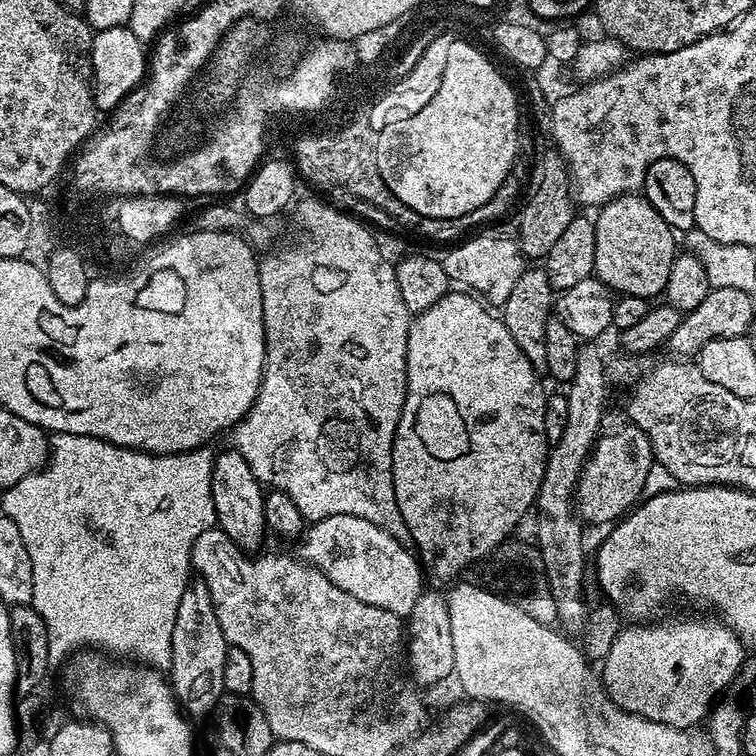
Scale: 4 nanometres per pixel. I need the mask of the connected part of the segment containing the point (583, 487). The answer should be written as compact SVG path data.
M627 427L617 432L605 431L596 440L581 470L574 491L574 511L585 525L619 521L644 496L646 474L654 462L652 447L641 428Z

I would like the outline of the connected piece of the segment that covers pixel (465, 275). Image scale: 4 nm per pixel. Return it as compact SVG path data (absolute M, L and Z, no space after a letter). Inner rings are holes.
M484 234L469 235L455 246L449 247L452 249L445 256L442 256L442 263L449 281L456 283L457 280L460 283L457 285L471 290L477 297L487 301L489 305L503 306L506 298L510 298L510 292L514 290L514 284L524 273L526 257L521 252L519 243L513 237L511 240L508 236L480 235Z

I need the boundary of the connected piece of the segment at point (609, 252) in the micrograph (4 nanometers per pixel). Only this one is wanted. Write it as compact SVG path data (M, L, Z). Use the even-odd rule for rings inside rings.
M643 195L616 196L594 216L594 275L613 293L658 297L665 291L671 264L678 255L677 233Z

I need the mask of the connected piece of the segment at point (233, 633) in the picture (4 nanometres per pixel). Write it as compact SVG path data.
M218 526L207 528L198 538L192 542L192 561L190 568L199 579L204 581L208 587L214 614L218 618L218 626L222 626L222 634L231 647L243 650L246 658L250 658L250 666L254 668L252 691L250 693L256 705L266 714L266 722L270 722L270 730L277 741L289 740L290 742L302 742L302 746L310 746L310 750L322 750L322 746L330 746L330 738L338 738L338 730L346 730L346 720L348 720L348 700L352 692L366 692L370 690L370 678L374 676L383 677L386 668L392 664L392 659L396 656L396 651L402 648L402 620L401 617L390 614L390 610L382 610L382 606L370 606L354 594L346 594L326 574L322 574L316 568L311 568L303 560L292 556L260 556L256 561L252 561L251 555L245 554Z

